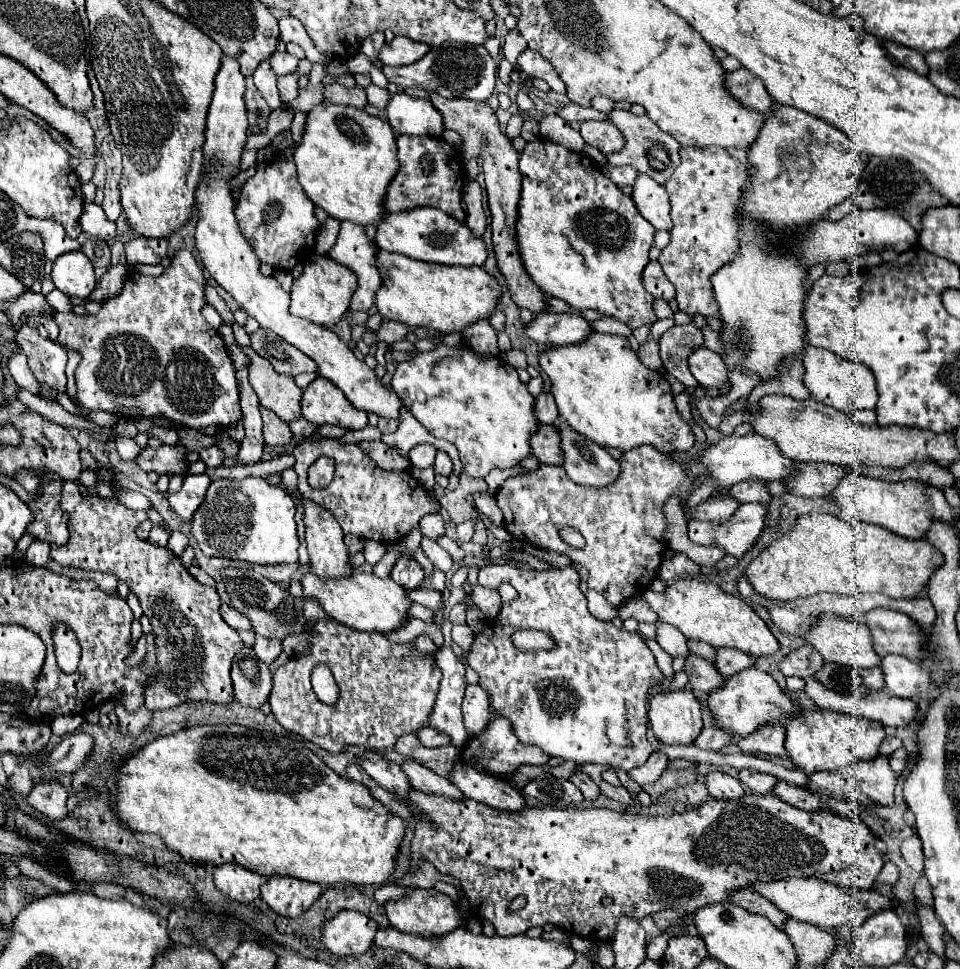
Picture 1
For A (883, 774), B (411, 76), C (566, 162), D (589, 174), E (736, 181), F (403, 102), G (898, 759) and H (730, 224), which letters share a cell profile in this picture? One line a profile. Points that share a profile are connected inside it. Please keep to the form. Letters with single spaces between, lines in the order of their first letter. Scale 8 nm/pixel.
A
B
C D
E H
F
G

